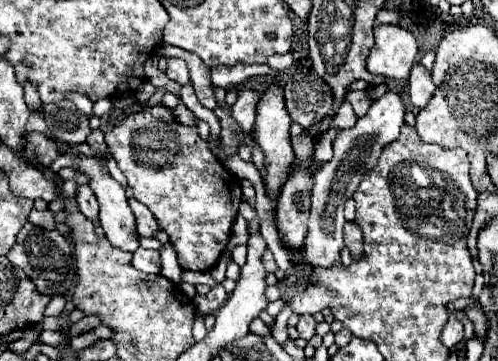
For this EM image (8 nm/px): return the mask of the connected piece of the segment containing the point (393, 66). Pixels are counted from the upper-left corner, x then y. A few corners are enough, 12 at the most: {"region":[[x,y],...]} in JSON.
{"region":[[376,25],[366,69],[408,81],[418,55],[414,35]]}

